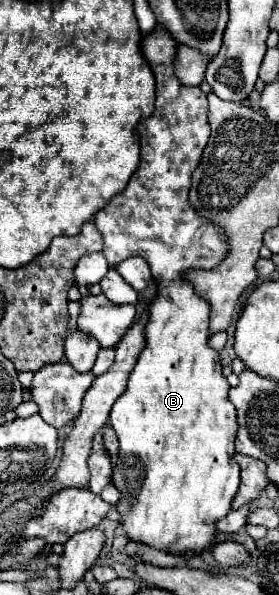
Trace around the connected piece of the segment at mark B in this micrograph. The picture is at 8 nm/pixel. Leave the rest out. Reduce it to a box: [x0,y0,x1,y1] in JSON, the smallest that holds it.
[95,23,239,555]

